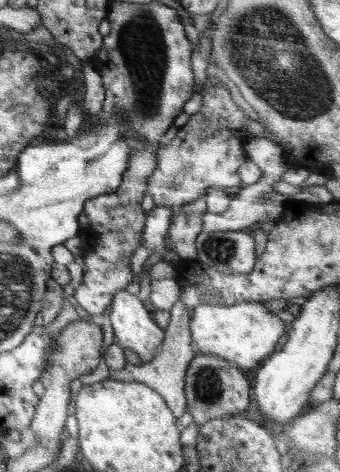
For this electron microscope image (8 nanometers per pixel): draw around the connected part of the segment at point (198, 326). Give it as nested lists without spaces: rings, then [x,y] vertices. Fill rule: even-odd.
[[[242,301],[231,306],[198,304],[191,319],[191,336],[194,351],[216,355],[246,372],[255,369],[267,355],[274,352],[282,335],[290,330],[262,301]]]

